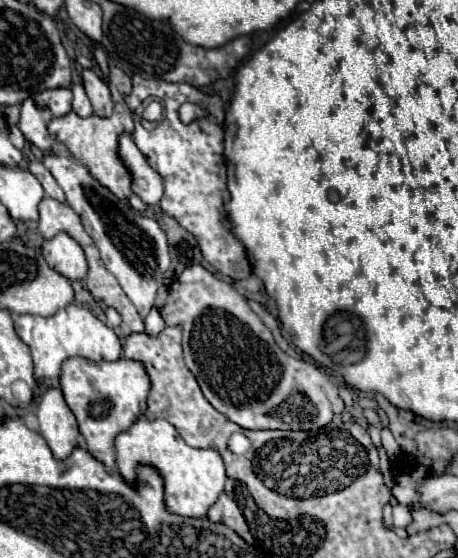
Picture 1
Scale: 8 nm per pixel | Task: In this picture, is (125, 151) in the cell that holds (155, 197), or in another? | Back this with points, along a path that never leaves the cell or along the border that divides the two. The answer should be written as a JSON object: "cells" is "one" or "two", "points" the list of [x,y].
{"cells":"one","points":[[153,184]]}

